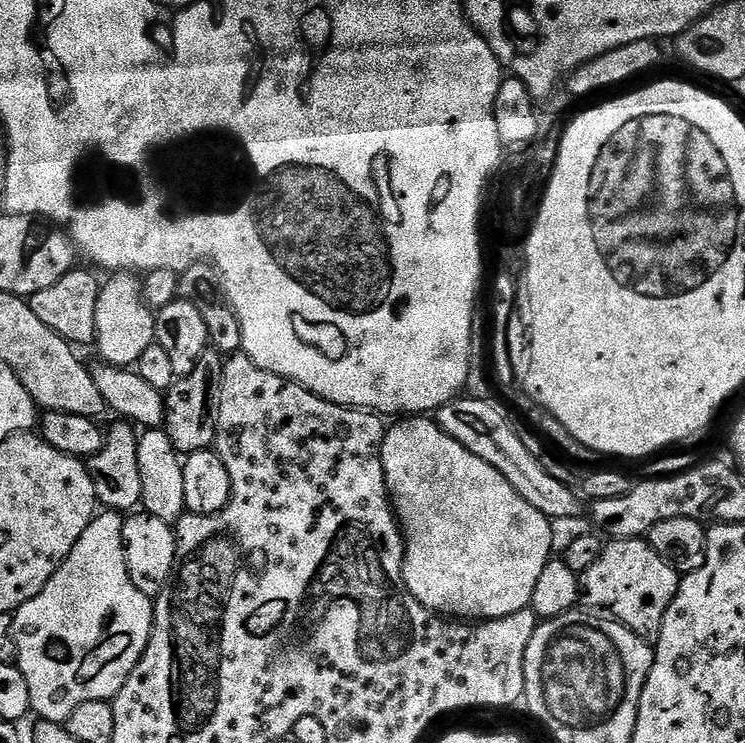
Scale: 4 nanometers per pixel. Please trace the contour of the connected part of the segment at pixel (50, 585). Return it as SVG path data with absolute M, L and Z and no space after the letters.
M111 510L101 511L82 530L74 550L66 554L62 566L30 602L16 609L12 616L12 637L16 643L16 664L30 690L31 711L49 724L64 724L82 706L82 702L113 701L142 658L152 633L153 597L142 594L130 582L124 549L125 517Z

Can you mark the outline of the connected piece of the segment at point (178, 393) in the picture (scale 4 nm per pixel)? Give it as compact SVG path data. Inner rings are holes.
M208 349L188 376L177 379L167 389L165 397L164 429L182 456L207 451L216 439L216 410L220 400L223 357L215 349Z

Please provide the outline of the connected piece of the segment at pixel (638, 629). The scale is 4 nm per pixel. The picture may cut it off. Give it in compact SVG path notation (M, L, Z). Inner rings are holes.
M647 539L612 540L605 543L598 562L580 576L582 604L585 609L607 614L644 640L654 642L660 637L664 615L670 602L674 602L681 579L681 573L662 562Z

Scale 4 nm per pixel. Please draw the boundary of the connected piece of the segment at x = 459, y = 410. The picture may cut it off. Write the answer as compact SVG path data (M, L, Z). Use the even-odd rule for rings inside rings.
M465 395L437 408L434 419L447 436L454 438L454 442L466 446L470 454L494 466L494 470L498 470L498 474L502 474L502 478L506 478L506 482L514 486L518 498L530 502L530 506L534 506L534 510L538 510L538 514L542 514L547 520L581 515L581 497L576 497L569 485L558 482L558 478L553 478L551 474L546 474L546 470L542 470L538 458L534 458L530 450L526 450L526 442L522 442L520 432L512 425L507 410L494 401L492 398L475 400L473 396Z

